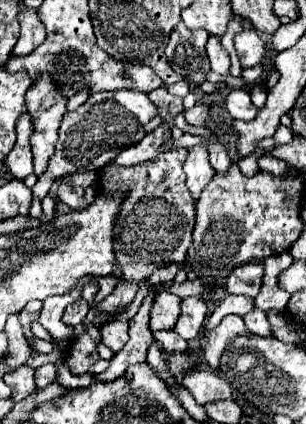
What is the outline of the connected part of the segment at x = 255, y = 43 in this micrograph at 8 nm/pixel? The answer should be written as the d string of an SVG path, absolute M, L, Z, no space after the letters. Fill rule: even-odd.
M239 31L235 35L235 49L237 49L237 55L241 59L241 67L247 69L247 67L253 67L257 63L261 63L263 59L263 53L265 53L265 43L261 41L261 37L257 35L257 31Z

